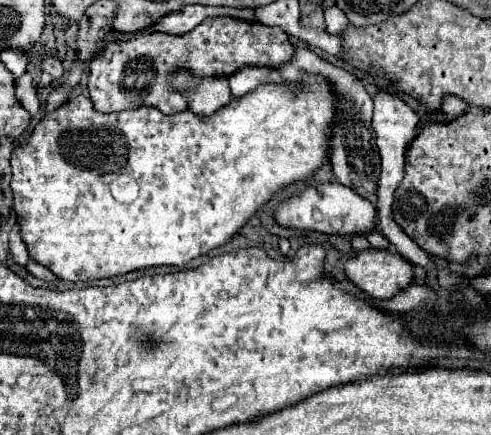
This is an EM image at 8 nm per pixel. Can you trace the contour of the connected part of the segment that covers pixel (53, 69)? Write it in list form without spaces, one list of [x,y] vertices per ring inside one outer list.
[[[52,56],[44,58],[44,62],[42,62],[42,70],[48,72],[54,80],[64,78],[64,68],[62,68],[62,62],[60,62],[58,58],[52,58]]]

